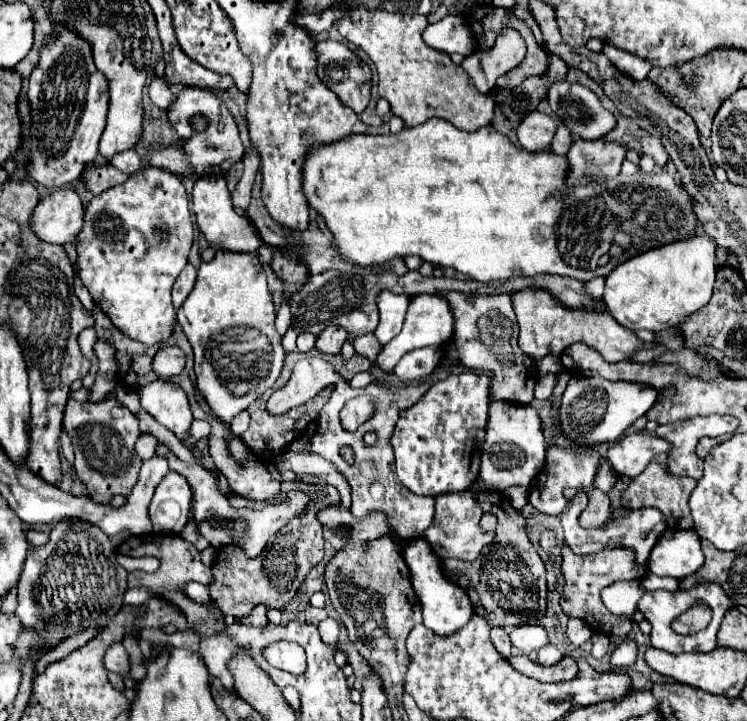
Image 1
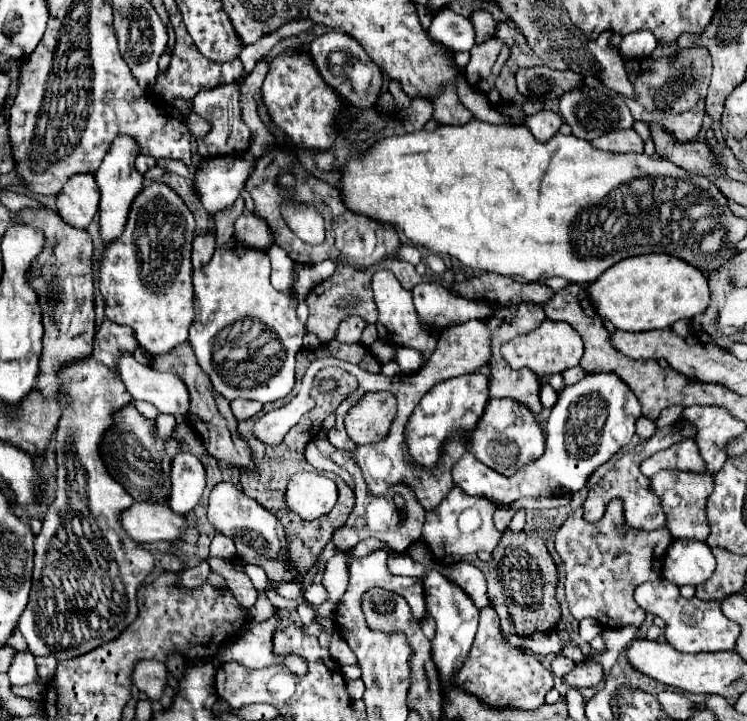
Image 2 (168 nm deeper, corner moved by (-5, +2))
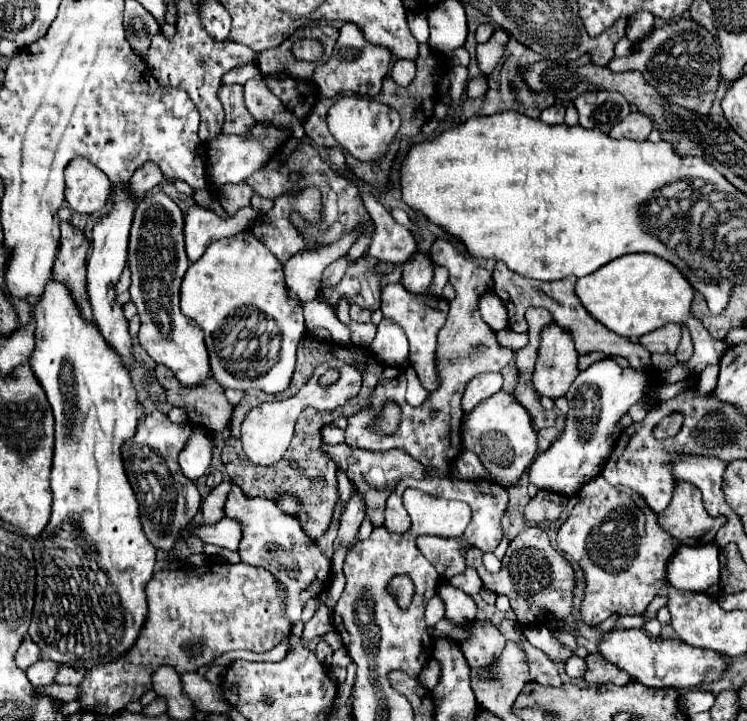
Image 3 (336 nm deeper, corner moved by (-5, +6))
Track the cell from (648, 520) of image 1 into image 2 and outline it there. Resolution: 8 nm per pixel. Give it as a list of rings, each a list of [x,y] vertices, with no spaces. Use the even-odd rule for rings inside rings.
[[[687,423],[683,425],[683,429],[675,429],[675,427],[669,425],[669,427],[663,427],[663,429],[657,429],[655,435],[653,435],[649,441],[645,441],[645,443],[637,445],[633,451],[625,453],[625,455],[615,463],[615,467],[613,467],[595,487],[589,489],[587,499],[585,499],[585,503],[583,503],[583,519],[589,521],[589,523],[599,521],[599,519],[603,517],[603,513],[605,513],[607,503],[609,503],[611,499],[621,499],[621,501],[623,501],[625,523],[627,523],[629,527],[641,529],[641,531],[653,531],[653,529],[665,527],[665,513],[663,513],[663,509],[661,509],[659,497],[651,491],[651,487],[649,487],[649,477],[645,477],[645,475],[639,471],[639,463],[641,463],[643,459],[647,459],[649,455],[653,455],[655,451],[665,449],[665,447],[669,447],[669,445],[673,445],[673,443],[685,439],[685,437],[693,437],[693,435],[695,435],[695,431],[691,431],[691,427],[687,427]]]

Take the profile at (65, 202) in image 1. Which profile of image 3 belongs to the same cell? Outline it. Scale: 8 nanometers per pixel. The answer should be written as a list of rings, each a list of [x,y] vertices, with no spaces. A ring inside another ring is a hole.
[[[75,157],[65,167],[65,199],[75,213],[97,213],[105,207],[113,183],[97,165],[85,157]]]

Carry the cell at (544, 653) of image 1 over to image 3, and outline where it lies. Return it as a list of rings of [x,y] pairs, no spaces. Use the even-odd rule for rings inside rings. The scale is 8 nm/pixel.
[[[573,655],[573,657],[565,663],[565,673],[567,673],[571,679],[581,679],[581,677],[585,675],[585,671],[587,671],[587,663],[585,663],[581,657],[577,657],[577,655]]]

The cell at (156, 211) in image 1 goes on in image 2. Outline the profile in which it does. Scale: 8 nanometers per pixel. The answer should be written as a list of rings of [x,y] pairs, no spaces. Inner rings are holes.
[[[153,181],[151,185],[143,187],[141,193],[133,199],[131,209],[129,209],[129,217],[125,223],[125,229],[121,233],[119,239],[113,239],[111,243],[107,243],[107,247],[103,247],[103,253],[99,257],[99,273],[97,273],[97,285],[101,291],[101,297],[105,301],[105,317],[111,319],[113,323],[119,325],[129,325],[135,331],[135,339],[139,341],[141,347],[145,347],[151,355],[161,355],[161,353],[169,353],[175,345],[187,341],[187,331],[189,325],[193,323],[193,295],[191,295],[191,243],[195,239],[195,217],[189,211],[189,207],[183,203],[183,199],[167,185],[167,183],[157,183]]]

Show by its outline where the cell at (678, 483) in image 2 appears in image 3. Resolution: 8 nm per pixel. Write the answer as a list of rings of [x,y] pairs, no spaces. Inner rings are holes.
[[[685,481],[675,485],[673,501],[665,511],[657,513],[657,519],[663,531],[693,547],[713,543],[719,527],[727,523],[725,517],[711,517],[703,507],[699,489]]]

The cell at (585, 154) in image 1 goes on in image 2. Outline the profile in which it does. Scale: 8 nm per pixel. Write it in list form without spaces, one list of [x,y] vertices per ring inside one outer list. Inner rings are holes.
[[[633,129],[613,131],[611,135],[603,135],[599,139],[593,139],[591,145],[595,149],[611,151],[611,153],[643,153],[643,141]]]

